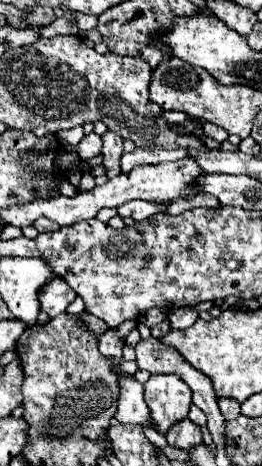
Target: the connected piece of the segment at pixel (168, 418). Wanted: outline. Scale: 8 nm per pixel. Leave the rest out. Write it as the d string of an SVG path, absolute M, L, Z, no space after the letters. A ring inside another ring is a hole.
M151 376L145 382L145 402L149 406L149 418L155 422L159 434L187 418L191 406L191 388L179 376Z

